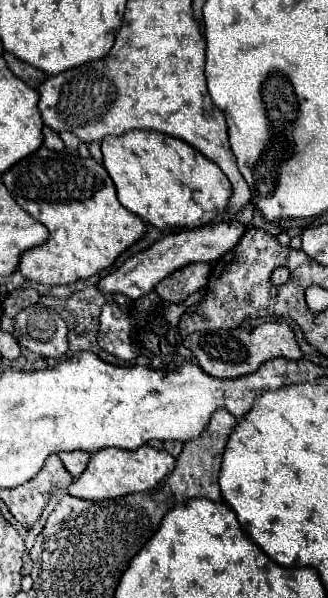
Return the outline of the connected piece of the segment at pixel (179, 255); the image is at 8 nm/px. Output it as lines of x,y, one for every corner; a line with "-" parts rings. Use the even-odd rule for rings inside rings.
218,222
218,224
196,228
196,230
182,230
176,234
168,234
168,236
160,238
158,242
154,242
144,252
128,258
118,270
110,272
104,280
100,280
98,288
106,294
120,292
132,300
138,300
140,296
152,292
154,286
160,280
164,280
168,274
172,274
174,270
184,268
186,264
192,264
192,262
218,260
222,254
230,252
238,244
242,234
244,234
244,224
240,224
240,222

